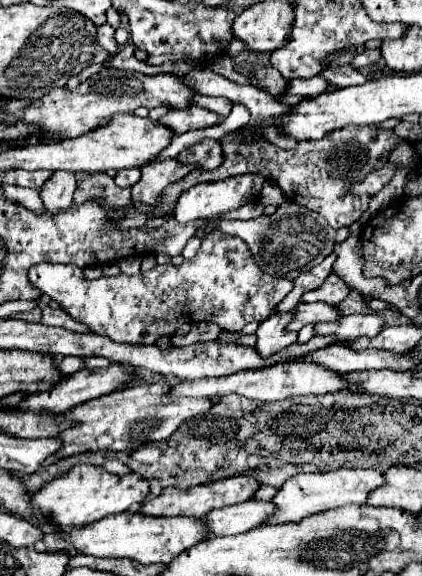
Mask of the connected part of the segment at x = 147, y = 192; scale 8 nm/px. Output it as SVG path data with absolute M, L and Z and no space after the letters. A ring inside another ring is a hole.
M167 159L167 161L155 161L149 165L141 167L141 179L131 187L131 201L135 203L147 203L147 205L155 205L161 191L179 181L181 177L185 177L189 171L193 171L195 167L191 165L181 165L177 159Z

